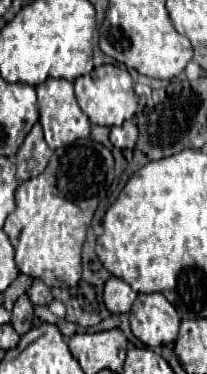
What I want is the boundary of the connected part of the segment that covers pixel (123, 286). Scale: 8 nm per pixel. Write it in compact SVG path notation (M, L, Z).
M111 276L107 282L105 282L105 296L103 296L103 302L107 306L109 312L129 312L131 310L131 304L135 300L137 292L127 284L123 282L121 278L115 278Z

